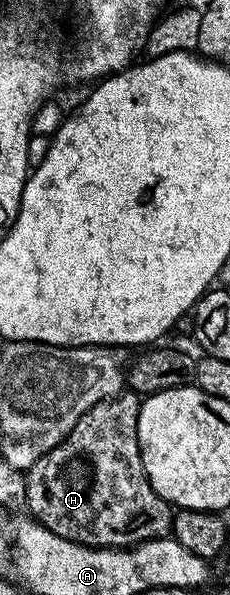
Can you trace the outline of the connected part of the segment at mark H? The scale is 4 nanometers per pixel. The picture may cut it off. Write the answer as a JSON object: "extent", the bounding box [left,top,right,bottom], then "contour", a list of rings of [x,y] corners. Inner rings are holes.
{"extent":[25,389,172,547],"contour":[[[130,389],[114,395],[111,399],[102,399],[97,405],[93,405],[89,409],[89,413],[85,413],[79,418],[77,425],[73,425],[70,433],[54,449],[42,455],[35,464],[27,468],[25,472],[25,500],[27,499],[28,505],[31,506],[32,513],[30,512],[30,514],[33,516],[34,522],[40,523],[42,527],[49,528],[50,531],[55,531],[61,537],[71,539],[75,543],[83,543],[86,547],[129,547],[137,543],[144,543],[150,539],[164,538],[172,530],[172,504],[167,503],[153,489],[141,461],[141,449],[139,448],[139,438],[137,437],[140,402],[140,396]]]}

